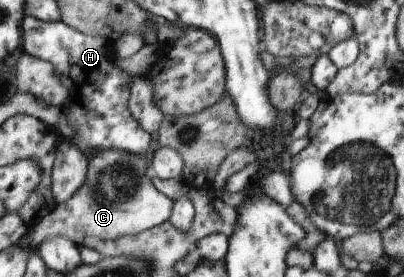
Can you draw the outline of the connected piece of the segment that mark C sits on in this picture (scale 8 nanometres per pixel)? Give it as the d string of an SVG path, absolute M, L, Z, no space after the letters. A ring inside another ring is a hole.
M106 149L91 154L88 161L86 182L63 203L28 230L28 243L38 253L43 242L66 237L83 244L90 237L99 240L116 240L137 234L167 222L173 211L173 201L163 197L151 185L151 179L143 173L148 159L143 154L132 154L124 149Z

